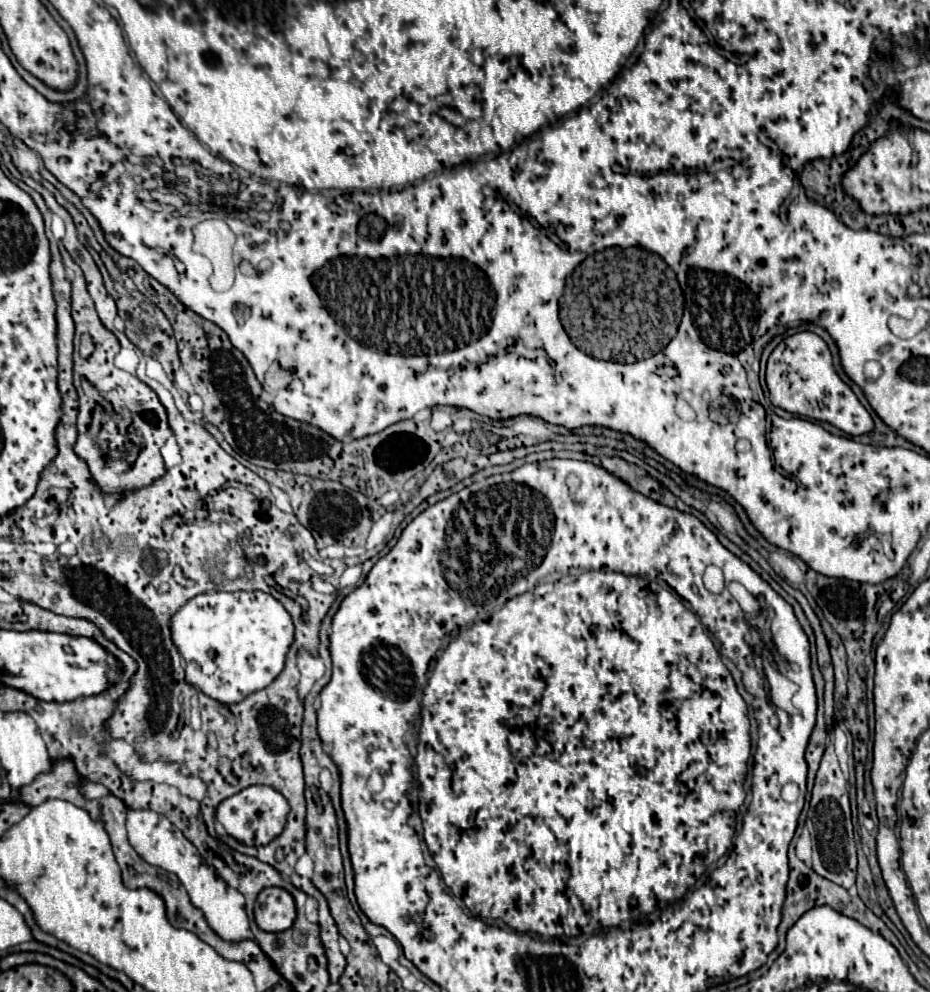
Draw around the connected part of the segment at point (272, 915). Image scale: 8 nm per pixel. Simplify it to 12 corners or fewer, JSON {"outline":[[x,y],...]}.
{"outline":[[280,887],[260,891],[254,917],[276,933],[296,919],[294,897]]}

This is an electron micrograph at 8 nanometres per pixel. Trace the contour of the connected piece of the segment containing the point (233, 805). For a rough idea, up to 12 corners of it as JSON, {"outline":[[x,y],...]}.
{"outline":[[252,785],[224,799],[216,819],[244,845],[282,833],[290,805]]}

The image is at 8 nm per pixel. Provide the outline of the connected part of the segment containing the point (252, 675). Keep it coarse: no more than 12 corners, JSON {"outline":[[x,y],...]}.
{"outline":[[262,591],[172,617],[186,681],[240,703],[284,669],[294,623]]}

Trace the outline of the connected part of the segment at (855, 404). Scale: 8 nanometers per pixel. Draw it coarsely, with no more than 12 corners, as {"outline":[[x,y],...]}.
{"outline":[[812,331],[772,351],[772,405],[846,435],[874,429]]}

